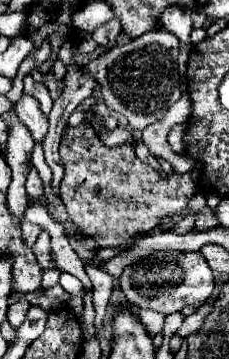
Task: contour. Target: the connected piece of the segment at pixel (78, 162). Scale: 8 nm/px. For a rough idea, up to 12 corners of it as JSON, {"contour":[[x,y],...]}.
{"contour":[[68,127],[59,196],[101,248],[183,212],[191,174]]}

